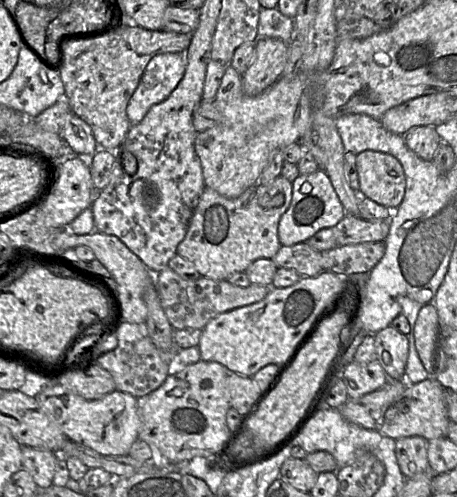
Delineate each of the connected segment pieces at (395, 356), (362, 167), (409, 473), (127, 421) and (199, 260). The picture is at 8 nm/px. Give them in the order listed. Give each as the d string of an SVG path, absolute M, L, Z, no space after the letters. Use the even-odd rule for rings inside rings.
M389 325L375 333L374 338L377 361L389 380L405 381L405 368L409 353L407 335Z
M365 150L356 155L356 166L359 177L359 196L366 196L385 207L398 208L406 189L405 173L399 160L388 153Z
M420 436L396 440L396 458L405 478L412 478L417 474L430 471L427 450L428 440Z
M56 383L44 388L35 398L67 439L83 444L100 454L126 456L138 439L141 426L138 399L126 392L115 390L99 399L87 400Z
M282 175L269 183L256 182L235 199L205 187L177 254L190 261L203 277L226 280L257 259L273 259L281 244L278 226L292 199L292 182Z

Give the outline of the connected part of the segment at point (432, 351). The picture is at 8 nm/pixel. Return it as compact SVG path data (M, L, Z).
M426 304L418 313L414 328L414 339L419 358L429 376L434 376L439 331L440 319L437 309L434 304Z

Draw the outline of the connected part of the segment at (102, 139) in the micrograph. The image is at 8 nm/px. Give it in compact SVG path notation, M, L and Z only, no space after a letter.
M120 20L109 31L92 39L71 39L64 48L64 63L60 77L72 113L84 120L92 129L98 148L116 151L128 134L131 122L127 116L128 103L135 92L148 62L156 55L186 52L191 43L191 33L149 30L133 22Z

